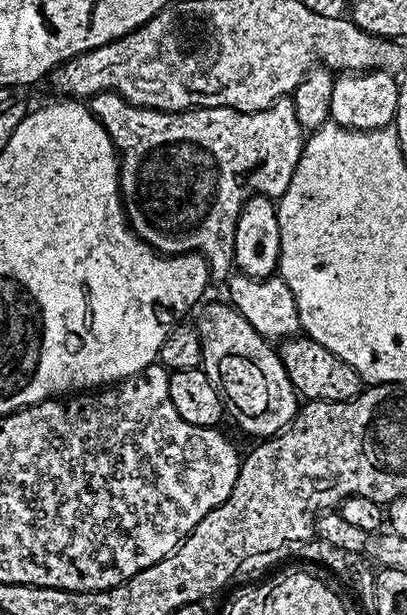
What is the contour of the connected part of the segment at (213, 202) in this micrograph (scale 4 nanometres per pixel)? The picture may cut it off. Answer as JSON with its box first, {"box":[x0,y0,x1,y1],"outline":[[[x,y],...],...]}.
{"box":[90,93,306,266],"outline":[[[96,93],[90,99],[90,108],[94,116],[101,121],[116,145],[120,158],[120,198],[124,201],[124,214],[128,216],[128,226],[133,233],[146,244],[151,245],[161,255],[179,255],[181,253],[201,253],[209,266],[233,264],[234,231],[238,227],[238,215],[242,207],[254,194],[262,197],[278,199],[290,187],[290,179],[294,179],[294,171],[300,162],[306,140],[305,130],[298,123],[298,115],[294,115],[291,100],[275,101],[269,109],[257,113],[243,113],[237,109],[214,107],[213,109],[185,109],[182,113],[164,113],[160,109],[144,109],[140,105],[130,105],[125,97],[117,93]]]}

